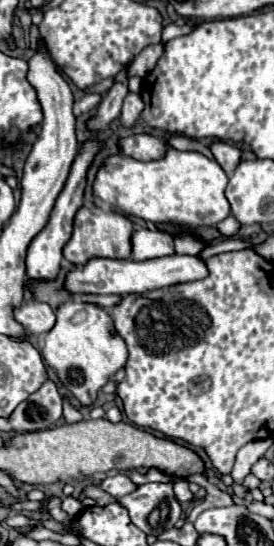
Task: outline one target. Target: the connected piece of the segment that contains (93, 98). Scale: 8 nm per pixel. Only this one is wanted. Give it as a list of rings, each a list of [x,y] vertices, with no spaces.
[[[90,93],[85,95],[82,99],[76,101],[73,106],[73,113],[76,117],[81,114],[87,113],[101,101],[101,95],[98,93]]]

